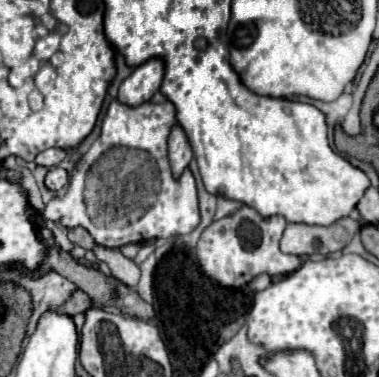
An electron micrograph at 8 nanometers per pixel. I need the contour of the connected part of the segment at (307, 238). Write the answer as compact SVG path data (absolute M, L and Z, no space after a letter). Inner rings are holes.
M344 217L332 223L330 227L312 227L312 225L300 225L300 223L290 223L286 225L286 231L280 241L280 249L290 255L314 255L320 247L322 255L342 251L354 233L360 231L360 223Z

